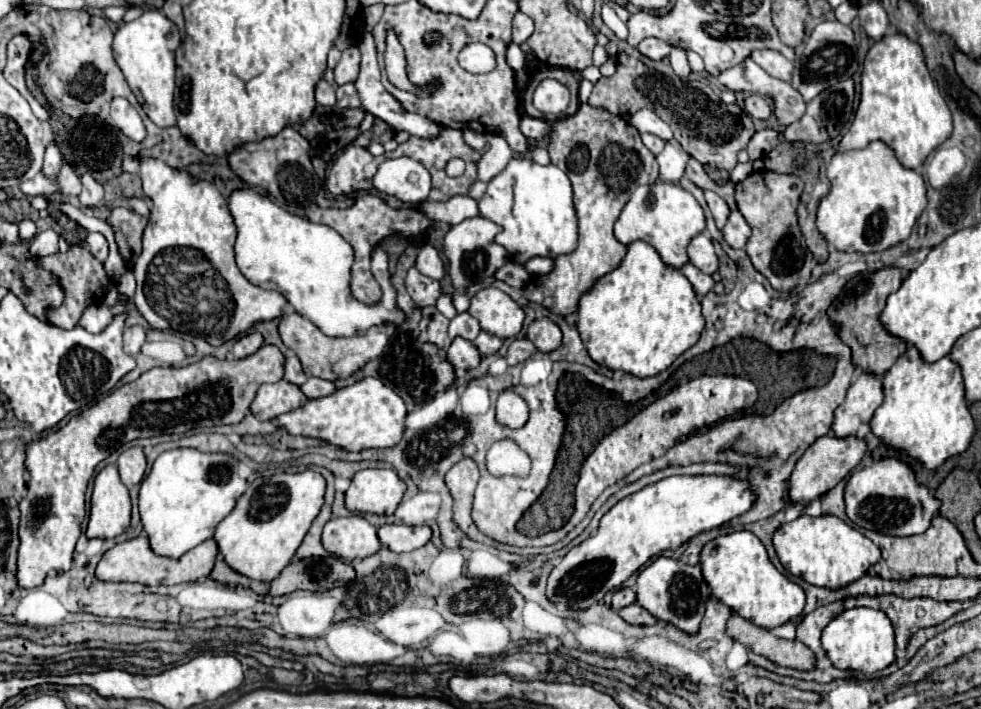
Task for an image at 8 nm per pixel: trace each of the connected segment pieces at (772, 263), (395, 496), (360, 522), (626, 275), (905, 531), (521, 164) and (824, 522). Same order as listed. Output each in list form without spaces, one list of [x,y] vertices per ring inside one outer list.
[[[752,172],[746,180],[736,184],[738,210],[752,228],[752,236],[746,244],[746,254],[750,256],[754,268],[766,276],[778,292],[790,292],[798,286],[800,278],[808,278],[814,266],[814,258],[806,246],[802,232],[798,230],[796,208],[804,192],[804,182],[792,174],[778,172]]]
[[[360,470],[346,490],[346,508],[350,512],[394,514],[406,492],[406,484],[394,470]]]
[[[348,516],[326,522],[322,530],[322,546],[330,554],[352,562],[354,558],[368,558],[376,554],[380,550],[380,540],[372,524],[360,516]]]
[[[638,240],[628,246],[628,254],[622,264],[614,272],[602,276],[596,286],[580,298],[576,326],[590,358],[596,364],[606,366],[612,372],[622,370],[638,378],[650,378],[664,372],[680,354],[698,342],[700,332],[704,330],[704,318],[692,284],[682,276],[682,272],[666,268],[658,252],[654,252],[650,244]]]
[[[884,458],[854,472],[844,488],[846,516],[864,530],[882,532],[888,536],[914,536],[926,532],[934,514],[938,514],[938,500],[920,486],[910,466],[896,458]]]
[[[512,158],[510,164],[488,182],[486,194],[478,200],[480,214],[502,226],[496,242],[506,248],[510,260],[526,264],[530,258],[556,258],[570,254],[578,240],[578,222],[572,204],[568,176],[554,164],[540,166],[530,158]]]
[[[802,514],[794,522],[788,522],[776,530],[774,548],[782,566],[790,574],[804,578],[808,584],[832,590],[862,578],[880,560],[878,546],[836,516],[812,518]]]

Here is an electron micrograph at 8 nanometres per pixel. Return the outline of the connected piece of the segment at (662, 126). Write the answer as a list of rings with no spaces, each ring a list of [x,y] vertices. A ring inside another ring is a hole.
[[[642,108],[642,110],[638,110],[636,114],[632,114],[632,116],[630,116],[630,124],[632,124],[638,132],[650,132],[650,134],[662,138],[664,142],[672,140],[672,130],[670,130],[670,126],[668,126],[664,120],[660,120],[650,108]]]

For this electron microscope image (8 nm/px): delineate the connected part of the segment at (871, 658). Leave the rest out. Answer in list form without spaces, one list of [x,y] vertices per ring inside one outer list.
[[[852,608],[838,614],[824,628],[822,646],[836,668],[874,674],[894,662],[894,628],[882,610]]]

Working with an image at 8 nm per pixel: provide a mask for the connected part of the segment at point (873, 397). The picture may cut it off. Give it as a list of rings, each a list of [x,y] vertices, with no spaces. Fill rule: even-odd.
[[[858,372],[852,380],[846,400],[836,408],[832,420],[832,434],[836,438],[854,436],[860,424],[870,422],[876,408],[882,404],[882,382],[878,376]]]

